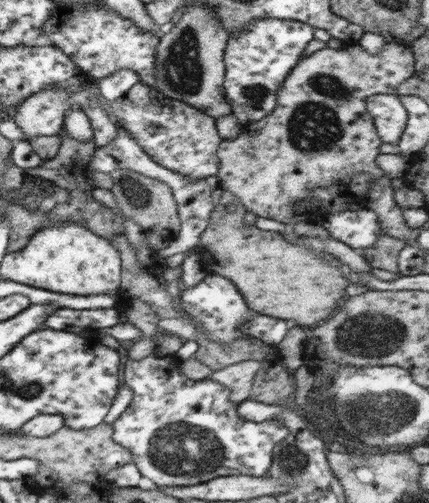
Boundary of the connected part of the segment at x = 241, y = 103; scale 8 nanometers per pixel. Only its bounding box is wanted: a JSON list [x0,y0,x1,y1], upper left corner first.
[223,19,314,127]

